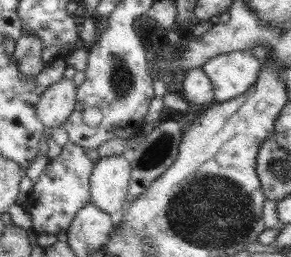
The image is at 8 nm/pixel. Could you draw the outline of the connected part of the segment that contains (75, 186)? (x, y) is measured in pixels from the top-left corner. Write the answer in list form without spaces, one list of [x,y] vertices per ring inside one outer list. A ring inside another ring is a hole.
[[[68,142],[60,157],[48,160],[45,170],[35,183],[33,193],[24,205],[24,210],[31,215],[32,230],[35,233],[66,233],[73,225],[78,213],[91,203],[91,177],[95,168],[94,161],[86,155],[81,145]]]

